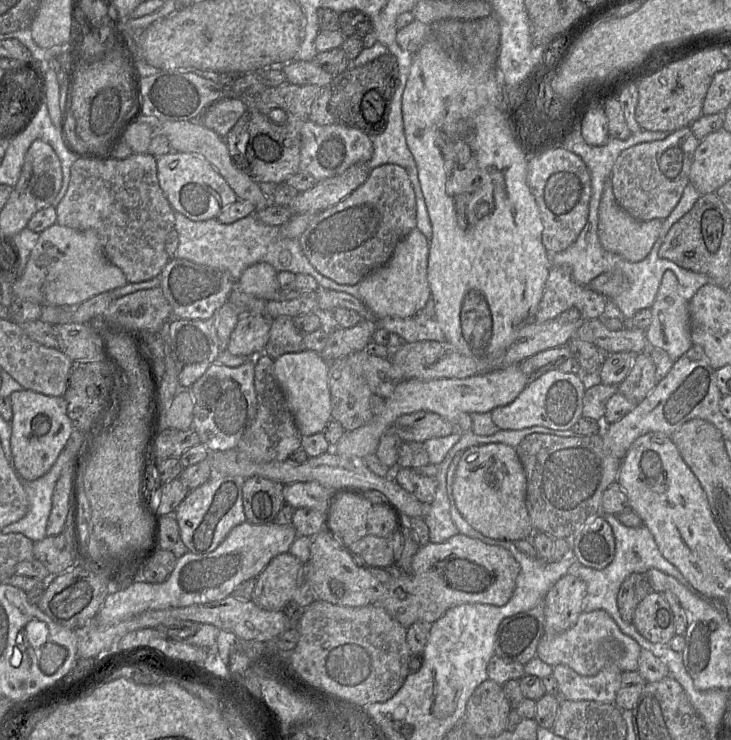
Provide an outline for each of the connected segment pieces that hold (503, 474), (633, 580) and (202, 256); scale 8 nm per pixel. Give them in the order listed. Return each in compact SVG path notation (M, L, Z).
M489 443L466 449L453 482L453 497L462 517L484 536L518 541L533 535L526 508L526 475L516 450L503 443Z
M633 573L623 581L617 595L617 606L625 622L632 623L637 605L652 591L643 573Z
M175 211L174 230L177 231L179 236L179 245L174 254L175 258L187 259L201 265L224 270L230 274L234 281L237 281L249 266L266 262L272 265L277 272L289 271L294 274L309 274L317 280L321 288L343 291L357 299L362 299L358 284L338 284L319 273L304 255L299 239L282 237L280 226L262 223L257 218L256 213L252 213L234 223L224 224L217 218L193 221Z

